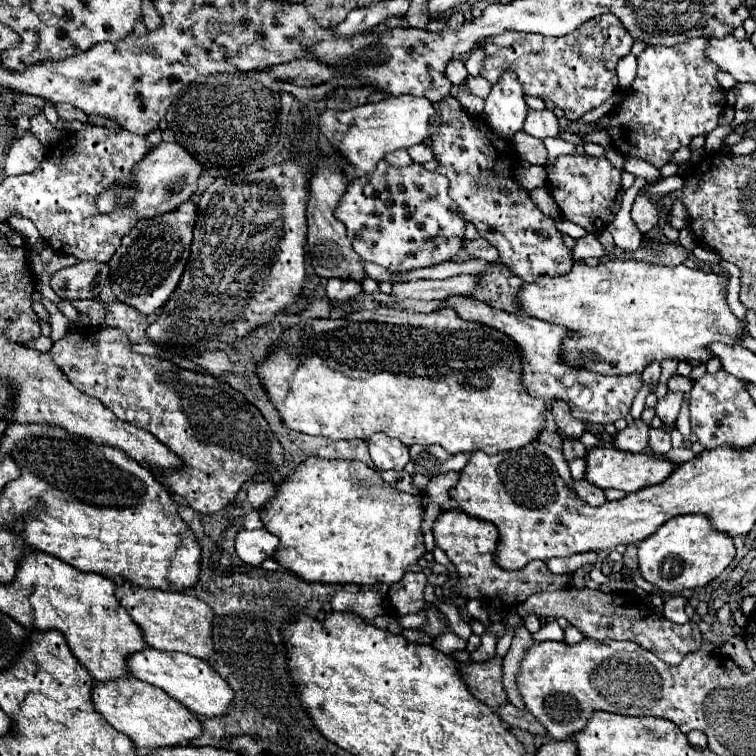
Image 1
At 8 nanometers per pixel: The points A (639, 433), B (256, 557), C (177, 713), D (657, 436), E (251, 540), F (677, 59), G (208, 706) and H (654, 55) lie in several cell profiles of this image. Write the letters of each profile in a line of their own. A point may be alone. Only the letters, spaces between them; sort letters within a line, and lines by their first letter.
A
B E
C
D
F H
G

